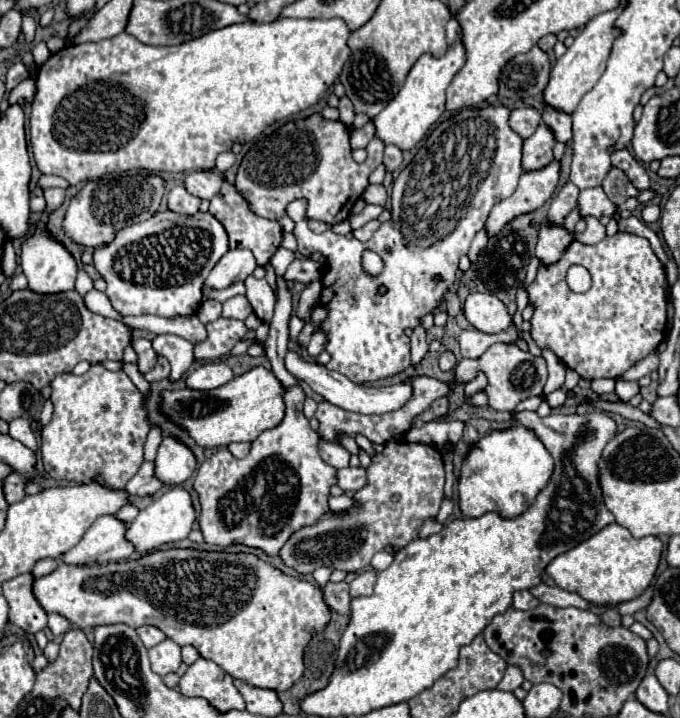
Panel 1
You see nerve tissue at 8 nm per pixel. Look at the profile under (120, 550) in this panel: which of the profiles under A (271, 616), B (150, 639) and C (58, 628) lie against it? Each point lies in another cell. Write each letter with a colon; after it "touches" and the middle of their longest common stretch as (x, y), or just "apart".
A: touches (97, 563)
B: apart
C: apart

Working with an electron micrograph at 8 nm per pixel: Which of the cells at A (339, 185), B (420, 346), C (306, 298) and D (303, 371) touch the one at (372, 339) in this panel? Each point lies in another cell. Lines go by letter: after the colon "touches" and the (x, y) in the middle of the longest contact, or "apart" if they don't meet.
A: touches (297, 199)
B: touches (409, 352)
C: touches (320, 287)
D: touches (343, 375)

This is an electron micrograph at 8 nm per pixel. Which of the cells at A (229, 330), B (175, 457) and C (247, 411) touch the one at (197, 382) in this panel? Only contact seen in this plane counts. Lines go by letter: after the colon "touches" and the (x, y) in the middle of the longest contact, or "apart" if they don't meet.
A: touches (208, 360)
B: apart
C: touches (210, 389)

